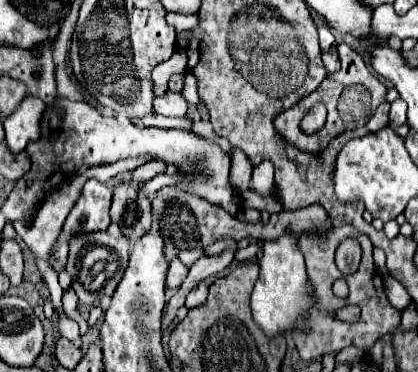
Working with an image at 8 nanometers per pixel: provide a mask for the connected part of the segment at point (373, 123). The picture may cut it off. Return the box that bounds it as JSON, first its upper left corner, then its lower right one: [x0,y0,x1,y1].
[360,102,390,134]

